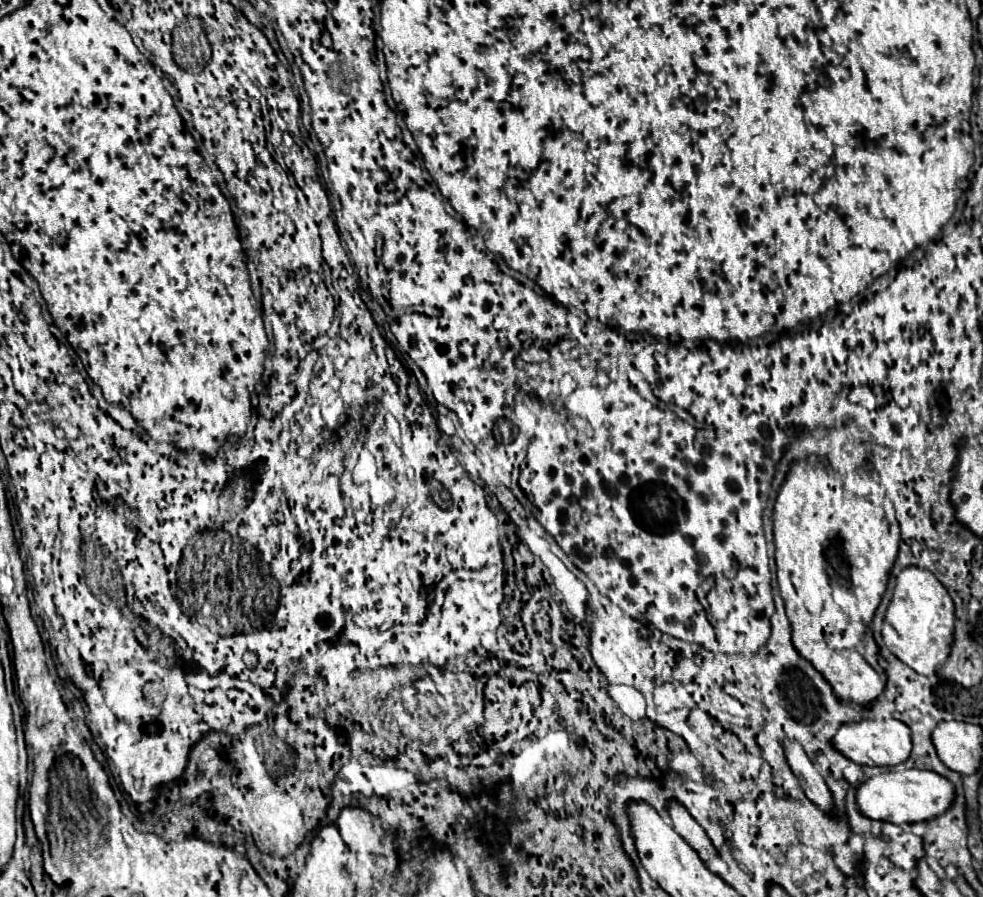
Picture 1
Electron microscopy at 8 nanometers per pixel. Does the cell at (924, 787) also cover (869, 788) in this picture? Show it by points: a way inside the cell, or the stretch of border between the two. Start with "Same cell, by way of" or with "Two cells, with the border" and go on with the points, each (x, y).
Same cell, by way of (897, 786)

